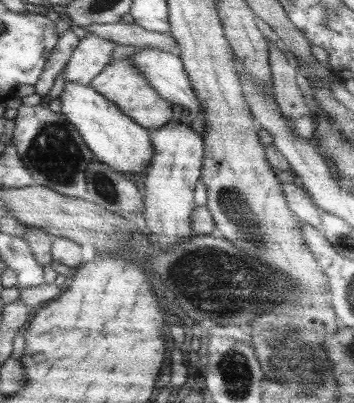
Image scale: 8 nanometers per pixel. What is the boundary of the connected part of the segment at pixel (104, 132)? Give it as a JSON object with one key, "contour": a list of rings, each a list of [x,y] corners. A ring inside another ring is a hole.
{"contour":[[[66,83],[59,98],[62,102],[60,113],[78,130],[88,149],[104,165],[127,176],[149,168],[154,157],[151,131],[122,113],[114,102],[96,93],[92,86],[77,83]]]}

